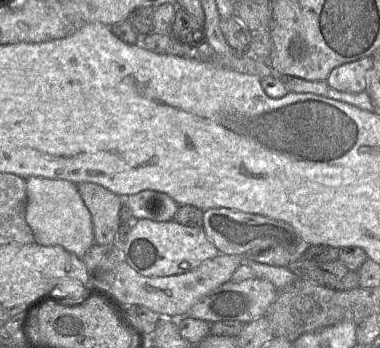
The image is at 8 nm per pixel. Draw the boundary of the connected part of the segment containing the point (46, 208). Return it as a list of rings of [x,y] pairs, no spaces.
[[[31,176],[26,179],[26,221],[33,231],[35,243],[44,246],[59,245],[83,258],[95,244],[91,214],[77,184],[64,179]]]

